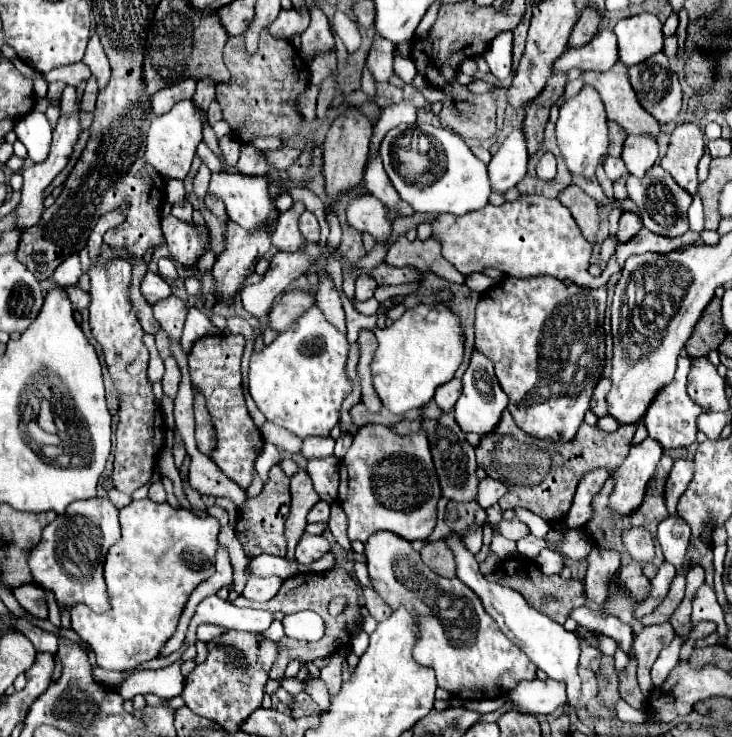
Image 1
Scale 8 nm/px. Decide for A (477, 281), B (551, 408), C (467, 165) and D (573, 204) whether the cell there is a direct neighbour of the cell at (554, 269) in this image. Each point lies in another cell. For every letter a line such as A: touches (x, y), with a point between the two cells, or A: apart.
A: touches (473, 273)
B: touches (555, 278)
C: touches (465, 213)
D: touches (575, 221)

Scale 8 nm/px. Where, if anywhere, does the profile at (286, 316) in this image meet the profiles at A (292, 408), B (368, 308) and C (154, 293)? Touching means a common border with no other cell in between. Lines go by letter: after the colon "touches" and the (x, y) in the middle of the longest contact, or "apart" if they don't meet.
A: touches (297, 318)
B: apart
C: apart

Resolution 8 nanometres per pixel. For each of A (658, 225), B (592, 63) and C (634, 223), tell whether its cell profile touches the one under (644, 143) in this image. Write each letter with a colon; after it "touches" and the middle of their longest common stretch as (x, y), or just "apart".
A: touches (643, 175)
B: apart
C: apart

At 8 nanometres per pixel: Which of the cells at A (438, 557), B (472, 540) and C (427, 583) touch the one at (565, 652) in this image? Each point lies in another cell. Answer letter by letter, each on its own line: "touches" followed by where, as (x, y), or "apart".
A: touches (452, 556)
B: touches (466, 546)
C: touches (496, 622)

